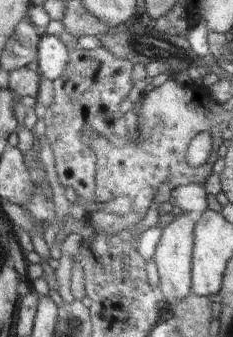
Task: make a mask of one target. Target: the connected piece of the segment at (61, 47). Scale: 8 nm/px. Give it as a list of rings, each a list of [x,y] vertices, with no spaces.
[[[45,34],[38,41],[38,71],[43,78],[53,81],[63,70],[69,51],[60,36]]]

